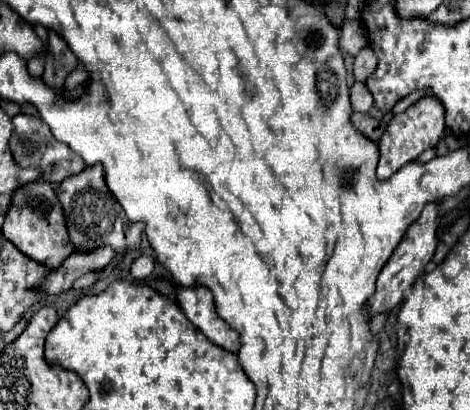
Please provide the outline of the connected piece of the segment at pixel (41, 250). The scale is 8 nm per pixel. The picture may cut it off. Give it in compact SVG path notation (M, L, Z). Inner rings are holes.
M34 180L30 184L20 186L12 194L12 202L8 206L8 212L4 216L2 234L28 258L40 262L48 270L54 270L62 264L66 256L74 252L72 244L68 242L68 232L64 224L62 206L52 190L52 186L44 180Z

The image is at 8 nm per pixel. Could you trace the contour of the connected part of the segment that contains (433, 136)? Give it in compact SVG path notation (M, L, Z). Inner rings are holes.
M422 96L406 112L396 114L392 118L392 122L388 124L384 136L378 142L378 146L380 146L380 162L378 162L378 170L376 170L378 178L380 180L390 178L404 164L416 160L424 150L428 150L430 146L436 146L440 136L444 134L444 128L446 128L444 126L444 106L440 106L440 102L436 102L436 98L432 98L432 96Z

